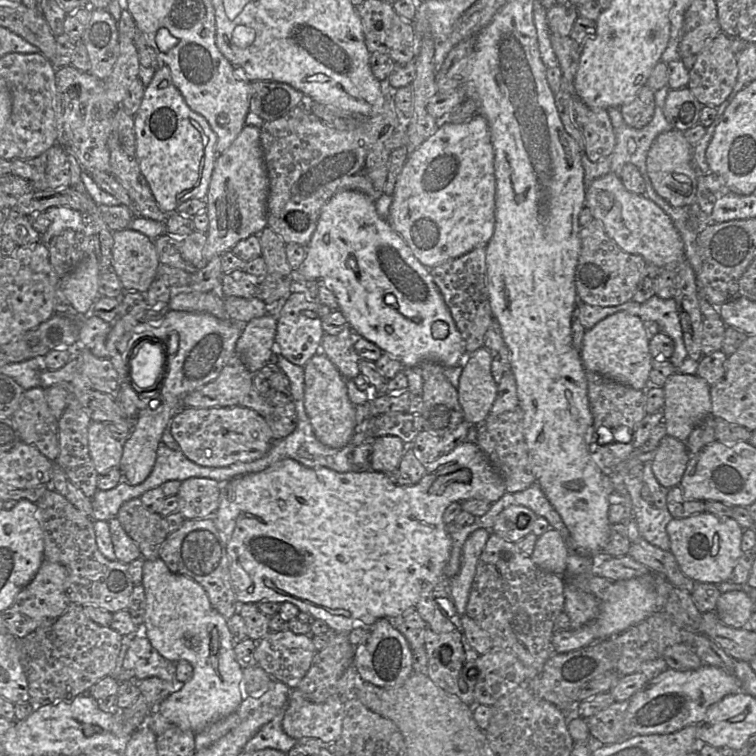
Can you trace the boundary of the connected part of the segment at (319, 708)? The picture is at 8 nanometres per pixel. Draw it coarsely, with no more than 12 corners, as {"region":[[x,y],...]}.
{"region":[[289,688],[282,728],[294,738],[336,742],[344,697],[314,703]]}

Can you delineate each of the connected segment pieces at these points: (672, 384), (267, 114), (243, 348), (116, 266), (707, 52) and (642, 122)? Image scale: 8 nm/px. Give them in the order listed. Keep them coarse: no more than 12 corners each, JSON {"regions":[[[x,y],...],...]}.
{"regions":[[[671,374],[662,387],[667,434],[686,442],[711,416],[709,384]],[[250,82],[249,111],[276,120],[305,95],[287,83]],[[277,318],[242,324],[236,353],[255,374],[269,358]],[[113,232],[112,269],[124,292],[145,294],[157,278],[154,240]],[[720,32],[696,55],[687,88],[718,107],[737,75],[732,39]],[[644,85],[620,107],[625,123],[635,129],[654,114],[654,92]]]}

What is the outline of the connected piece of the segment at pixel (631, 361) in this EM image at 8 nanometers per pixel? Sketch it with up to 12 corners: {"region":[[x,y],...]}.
{"region":[[625,311],[584,333],[586,370],[645,391],[646,323]]}

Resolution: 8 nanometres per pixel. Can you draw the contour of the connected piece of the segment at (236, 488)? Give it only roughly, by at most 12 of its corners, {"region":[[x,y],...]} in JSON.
{"region":[[475,440],[415,485],[285,458],[221,484],[239,604],[349,633],[448,587]]}

